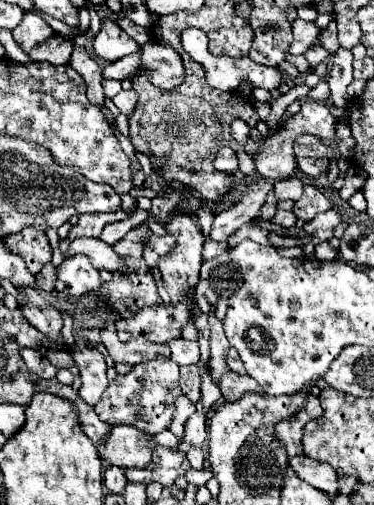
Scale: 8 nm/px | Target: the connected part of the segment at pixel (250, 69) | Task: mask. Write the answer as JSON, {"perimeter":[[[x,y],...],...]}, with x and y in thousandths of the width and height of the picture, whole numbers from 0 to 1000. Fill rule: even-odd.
{"perimeter":[[[561,109],[551,133],[551,160],[561,172],[588,180],[626,180],[647,164],[668,164],[674,176],[706,172],[717,180],[749,172],[754,145],[738,133],[711,133],[679,125],[668,113],[610,113],[610,109]]]}

